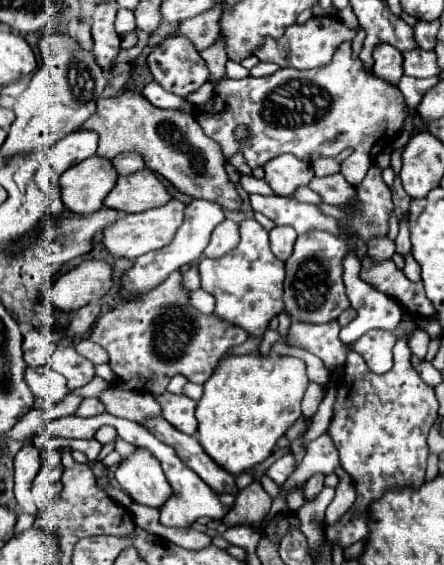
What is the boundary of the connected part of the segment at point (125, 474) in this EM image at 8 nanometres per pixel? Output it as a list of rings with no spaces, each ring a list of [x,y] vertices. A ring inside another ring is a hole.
[[[137,449],[129,459],[121,461],[115,471],[115,479],[129,497],[145,507],[161,509],[171,497],[171,485],[159,465],[159,461],[147,449]]]

